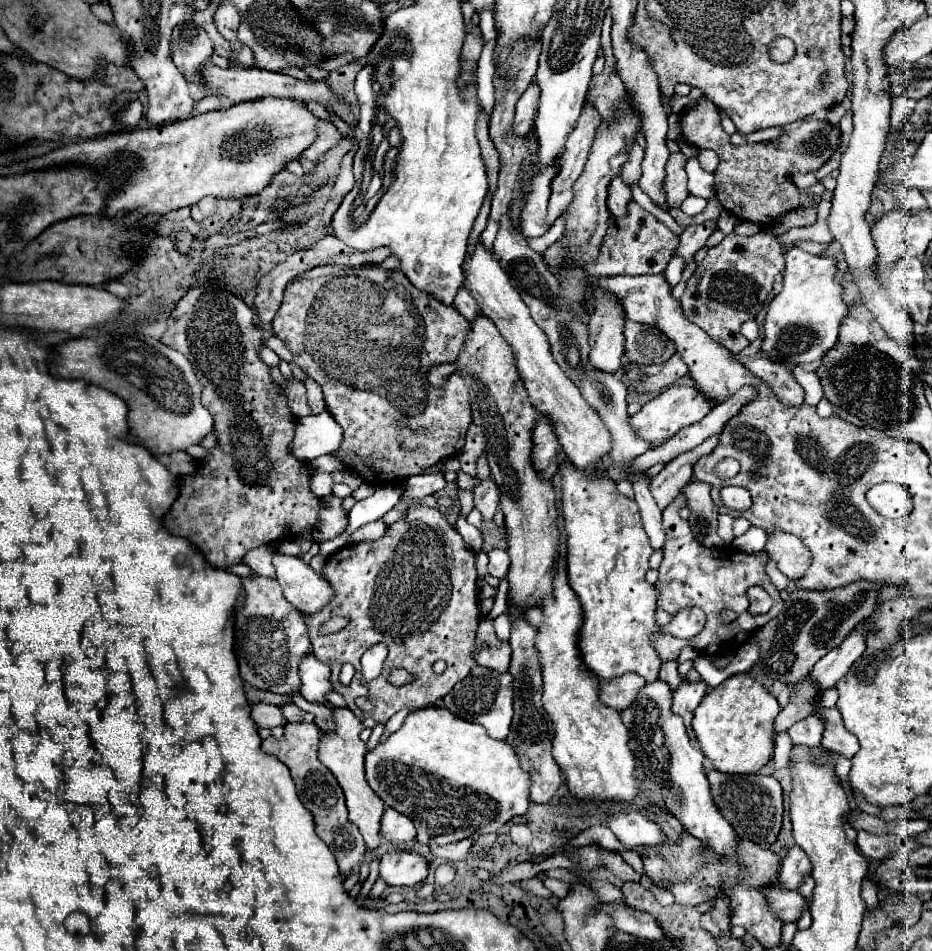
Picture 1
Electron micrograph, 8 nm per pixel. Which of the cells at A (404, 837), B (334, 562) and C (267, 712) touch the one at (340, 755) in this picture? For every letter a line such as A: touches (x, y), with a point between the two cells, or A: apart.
A: touches (380, 823)
B: touches (354, 714)
C: apart

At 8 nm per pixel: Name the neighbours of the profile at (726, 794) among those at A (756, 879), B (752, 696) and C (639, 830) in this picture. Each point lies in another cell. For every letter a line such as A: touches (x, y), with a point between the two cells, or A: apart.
A: touches (755, 843)
B: touches (734, 773)
C: apart

